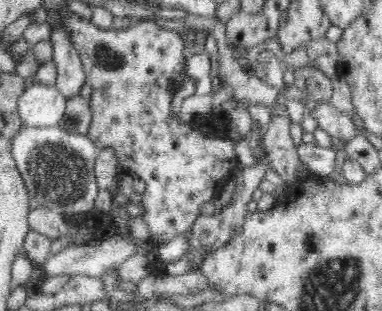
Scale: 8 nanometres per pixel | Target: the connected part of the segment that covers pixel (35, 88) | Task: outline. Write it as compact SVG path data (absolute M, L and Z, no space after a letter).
M35 83L26 88L18 99L18 112L25 126L58 125L65 115L66 101L56 84Z

